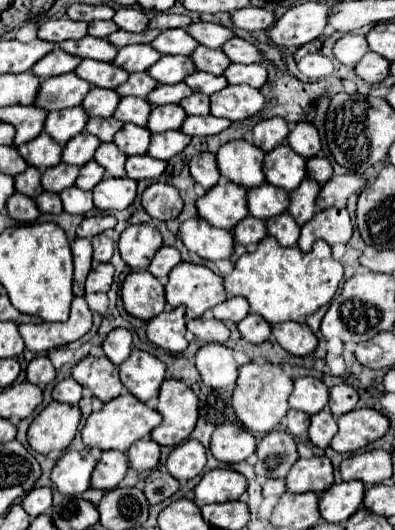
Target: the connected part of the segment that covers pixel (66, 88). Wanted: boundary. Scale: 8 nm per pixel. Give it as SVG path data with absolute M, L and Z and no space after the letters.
M65 73L59 77L49 77L41 81L35 107L45 111L57 111L67 107L77 107L89 93L91 85L77 77L75 73Z

